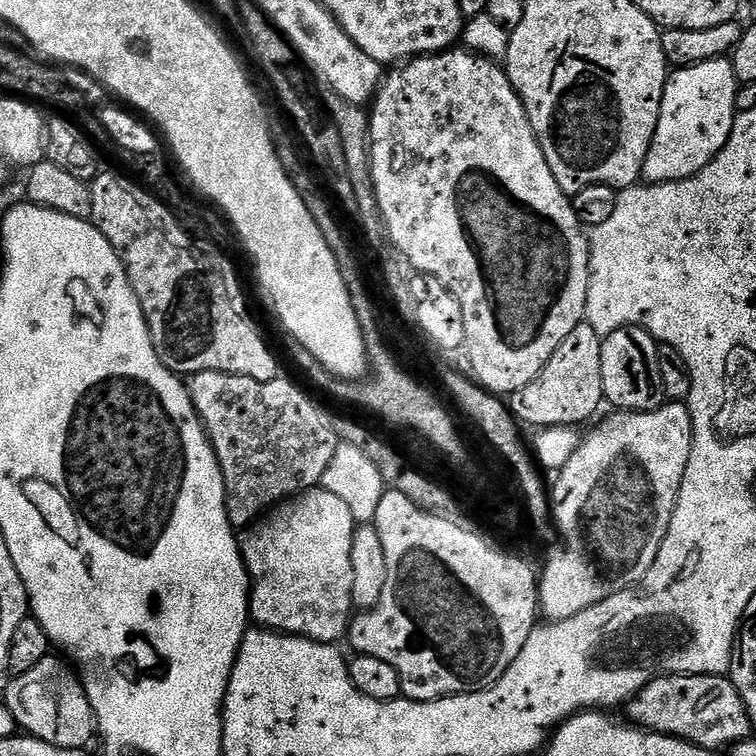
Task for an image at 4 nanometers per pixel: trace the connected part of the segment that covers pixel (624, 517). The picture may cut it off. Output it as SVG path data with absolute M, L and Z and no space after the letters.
M665 402L658 410L650 410L649 412L616 410L611 414L613 416L606 417L589 436L585 435L581 439L578 450L574 450L570 462L566 462L566 466L560 469L555 477L555 480L557 479L556 485L552 484L550 488L551 523L555 525L557 530L559 543L552 548L557 547L549 554L548 561L544 564L544 572L542 568L538 576L539 611L542 613L543 619L548 622L574 618L574 614L582 614L582 610L639 584L641 578L650 570L650 566L654 566L654 558L658 558L662 538L666 538L666 530L670 526L670 518L674 514L674 506L678 502L678 494L692 453L692 415L688 412L687 403Z

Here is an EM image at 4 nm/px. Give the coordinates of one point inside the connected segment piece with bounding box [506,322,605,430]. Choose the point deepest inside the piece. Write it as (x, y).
(568, 390)

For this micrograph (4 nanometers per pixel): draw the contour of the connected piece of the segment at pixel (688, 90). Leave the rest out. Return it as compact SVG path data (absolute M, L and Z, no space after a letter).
M731 59L698 62L671 73L662 94L662 110L650 154L646 154L643 179L650 184L678 182L698 174L726 146L736 121L738 81Z

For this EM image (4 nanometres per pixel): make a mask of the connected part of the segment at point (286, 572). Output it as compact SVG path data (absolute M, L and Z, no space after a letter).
M313 490L303 493L287 502L271 509L259 522L243 529L239 537L240 553L244 555L244 565L248 567L250 577L250 616L259 627L267 628L273 632L286 632L289 636L305 636L323 644L336 644L347 637L348 629L354 619L352 606L352 591L354 590L354 565L350 562L352 550L352 536L356 533L358 525L350 514L350 506L338 498L338 494L330 494L323 490Z

